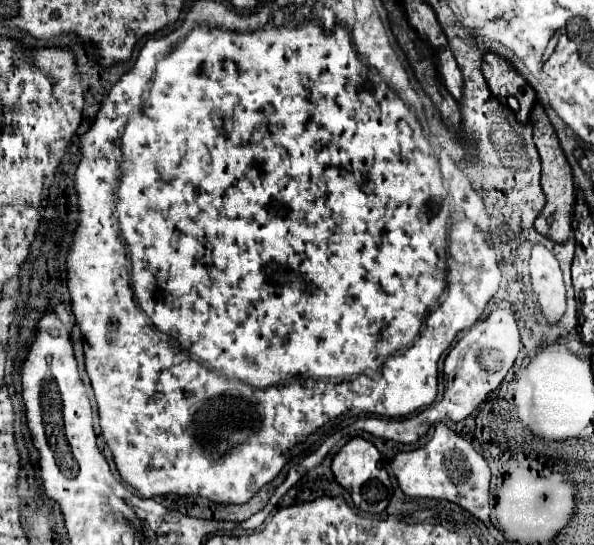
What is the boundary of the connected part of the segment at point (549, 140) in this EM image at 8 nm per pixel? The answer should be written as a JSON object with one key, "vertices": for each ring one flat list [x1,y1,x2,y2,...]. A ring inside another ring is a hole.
{"vertices":[[537,102,537,106,533,108,533,114,531,114,531,124,533,124,533,138,535,138,535,146,539,150,539,156,541,156,541,166,543,166,543,172,541,172,541,186,543,186,543,192,547,196,547,202,545,202,545,208,541,210,541,214,537,216,535,220,535,228,539,234,547,236,549,240,553,242,567,242,567,238,571,236,573,232,573,206,575,206,575,188,573,188,573,174,571,174,571,168,565,160,565,154,563,150,559,148,559,140,555,136,555,130,553,126,549,124,547,116,545,116,545,110,543,106]]}

